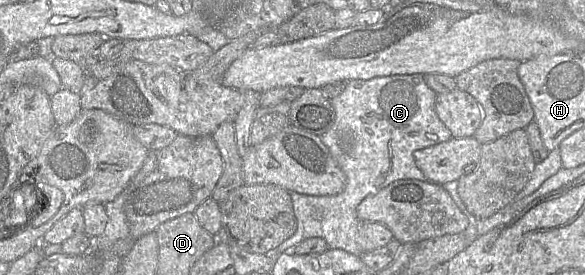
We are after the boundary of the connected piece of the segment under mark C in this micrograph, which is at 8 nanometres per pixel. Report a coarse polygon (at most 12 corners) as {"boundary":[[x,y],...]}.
{"boundary":[[425,75],[354,79],[321,135],[347,182],[289,191],[297,230],[362,256],[358,205],[428,181],[414,152],[452,138]]}

